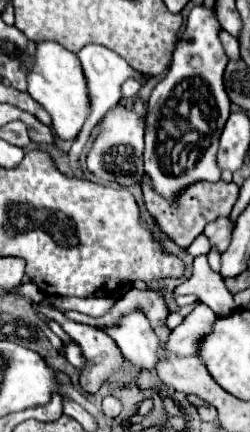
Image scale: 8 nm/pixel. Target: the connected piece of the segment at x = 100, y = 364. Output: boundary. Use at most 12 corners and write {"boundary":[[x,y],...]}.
{"boundary":[[52,306],[36,312],[58,322],[82,348],[80,386],[96,394],[120,370],[122,354],[104,332],[68,320]]}

